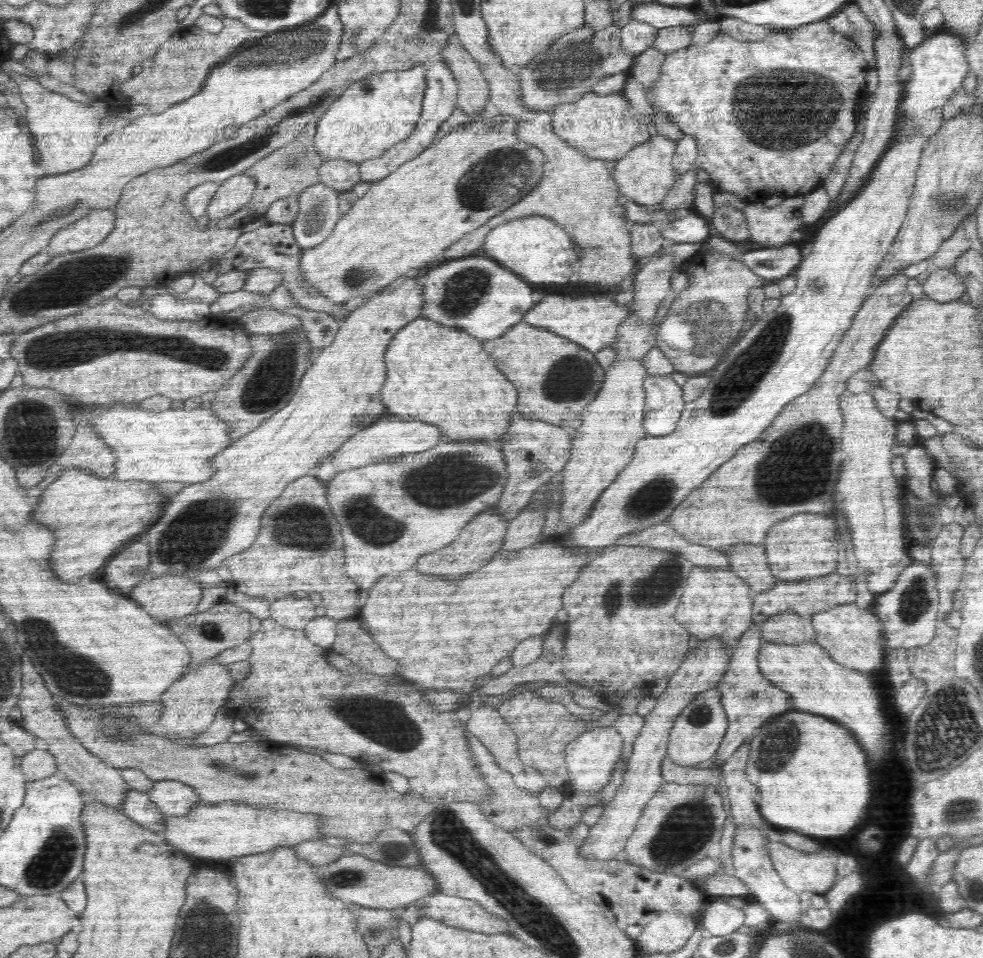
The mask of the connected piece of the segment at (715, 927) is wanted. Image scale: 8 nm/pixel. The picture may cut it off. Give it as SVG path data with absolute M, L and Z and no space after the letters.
M708 900L702 911L702 927L709 937L724 937L747 924L749 913L728 905L726 900Z

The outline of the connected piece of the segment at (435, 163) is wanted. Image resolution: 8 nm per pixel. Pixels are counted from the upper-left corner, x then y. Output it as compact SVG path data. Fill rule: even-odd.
M505 114L496 116L494 118L478 118L470 124L466 124L462 127L454 129L454 132L450 132L448 136L444 136L440 142L436 142L434 146L426 148L420 156L416 156L414 160L406 162L404 166L400 166L394 174L390 174L388 178L380 180L380 182L374 182L370 186L370 190L366 192L362 198L358 199L353 206L341 215L339 222L336 222L336 227L333 229L332 235L324 238L320 244L313 246L309 249L303 249L302 258L300 258L300 270L303 272L303 284L311 286L313 290L317 290L318 294L325 296L328 300L331 300L334 304L346 303L351 298L356 296L371 296L376 292L382 291L384 286L388 286L390 282L395 281L399 276L414 270L414 268L420 268L428 262L432 262L442 250L446 250L450 244L454 244L456 240L464 237L466 234L472 233L480 226L484 226L486 222L489 222L492 218L502 214L504 210L508 210L508 206L516 205L516 202L520 202L520 198L524 194L530 192L530 188L538 184L538 181L542 178L544 172L545 156L544 153L535 146L522 142L516 135L517 124L519 120L513 116L506 116Z

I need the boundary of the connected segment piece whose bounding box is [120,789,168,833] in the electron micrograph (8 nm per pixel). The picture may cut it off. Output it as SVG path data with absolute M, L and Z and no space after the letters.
M134 789L125 792L120 810L130 820L154 833L163 831L163 822L168 818L160 813L148 794Z

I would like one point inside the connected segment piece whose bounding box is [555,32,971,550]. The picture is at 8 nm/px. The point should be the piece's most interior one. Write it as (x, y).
(784, 352)

